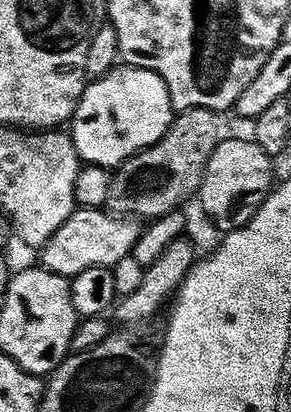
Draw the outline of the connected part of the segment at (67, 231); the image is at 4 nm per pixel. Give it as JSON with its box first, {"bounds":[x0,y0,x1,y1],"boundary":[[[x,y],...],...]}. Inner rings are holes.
{"bounds":[41,207,140,279],"boundary":[[[77,207],[69,215],[69,219],[65,219],[65,223],[61,223],[61,227],[57,227],[57,231],[53,231],[53,235],[41,247],[42,268],[70,279],[85,271],[85,267],[113,266],[117,259],[125,259],[130,254],[133,243],[139,238],[140,228],[138,220],[126,215],[116,215],[103,207]]]}

